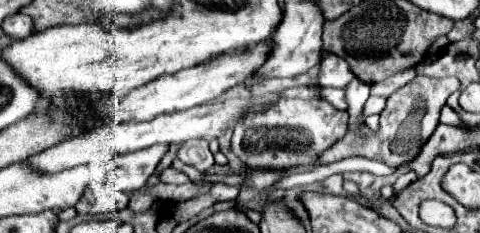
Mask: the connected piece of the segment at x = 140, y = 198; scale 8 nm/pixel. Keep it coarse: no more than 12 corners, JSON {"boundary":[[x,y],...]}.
{"boundary":[[154,173],[144,187],[132,194],[128,205],[137,213],[150,209],[158,198],[149,191],[160,183]]}

